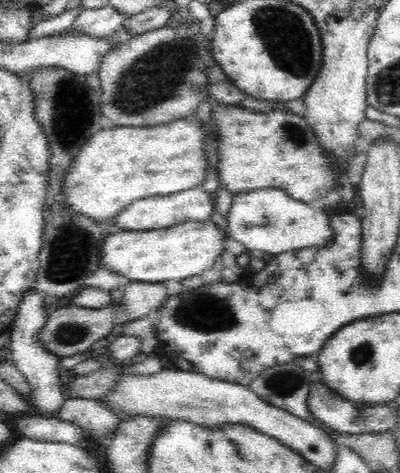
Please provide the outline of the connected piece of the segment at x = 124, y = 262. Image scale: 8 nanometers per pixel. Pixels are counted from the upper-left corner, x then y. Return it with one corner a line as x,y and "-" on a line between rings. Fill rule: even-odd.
187,220
162,230
123,231
115,229
113,235
109,235
103,243
101,265
114,272
119,272
119,274
129,278
131,283
134,281
149,283
163,283
165,280
181,281
211,269
215,259
224,253
225,239
227,238
225,232
213,220
206,222

